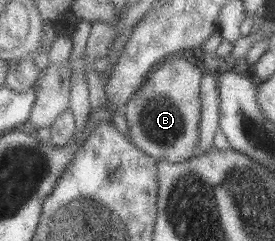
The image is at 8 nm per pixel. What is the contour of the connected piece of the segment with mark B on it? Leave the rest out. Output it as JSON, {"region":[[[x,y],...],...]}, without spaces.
{"region":[[[183,56],[179,59],[169,59],[166,62],[161,62],[155,71],[148,72],[144,83],[132,92],[132,96],[125,103],[124,117],[126,127],[128,127],[127,137],[132,145],[135,145],[145,155],[153,157],[156,162],[182,162],[197,151],[198,117],[200,117],[199,83],[203,71],[204,69],[201,70],[195,62]]]}

